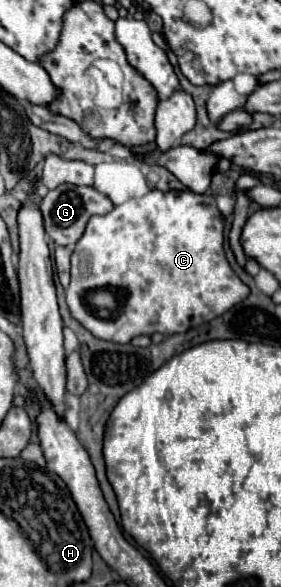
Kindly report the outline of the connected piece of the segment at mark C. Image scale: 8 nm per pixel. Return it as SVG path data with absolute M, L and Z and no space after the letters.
M152 189L146 195L142 195L140 199L126 201L126 203L114 207L110 213L94 215L94 219L90 219L82 239L76 243L74 253L72 253L72 281L70 281L70 287L66 289L66 303L70 307L72 317L76 321L80 321L80 325L86 327L94 337L104 339L104 341L112 341L112 343L130 343L138 335L184 333L184 331L192 329L192 327L200 325L204 321L204 317L208 317L208 321L210 321L210 319L226 313L230 307L244 301L248 295L250 295L250 287L240 281L240 277L232 271L230 263L226 261L226 253L224 253L224 221L222 221L220 209L216 207L214 195L210 191L198 195L198 193L192 193L192 191L166 191L164 193L164 191Z

